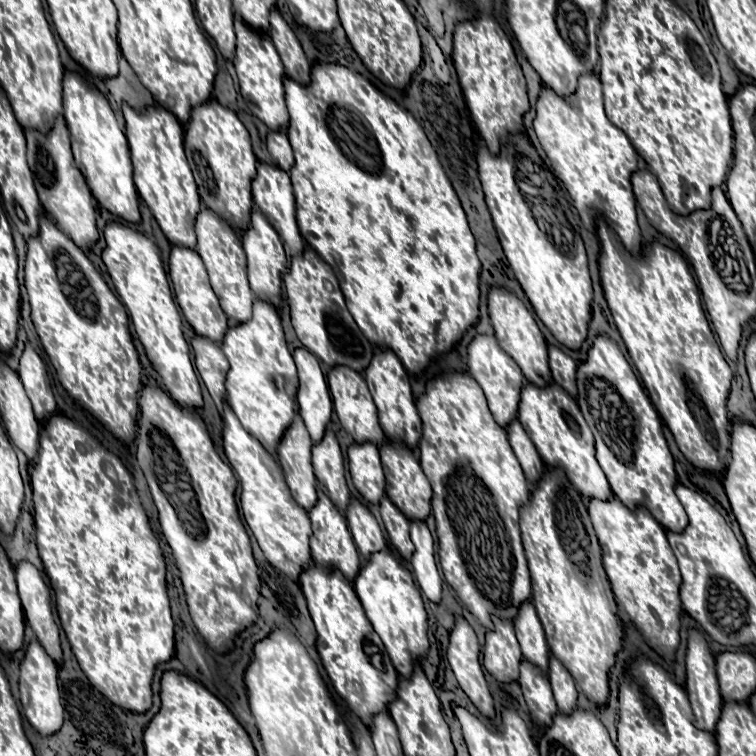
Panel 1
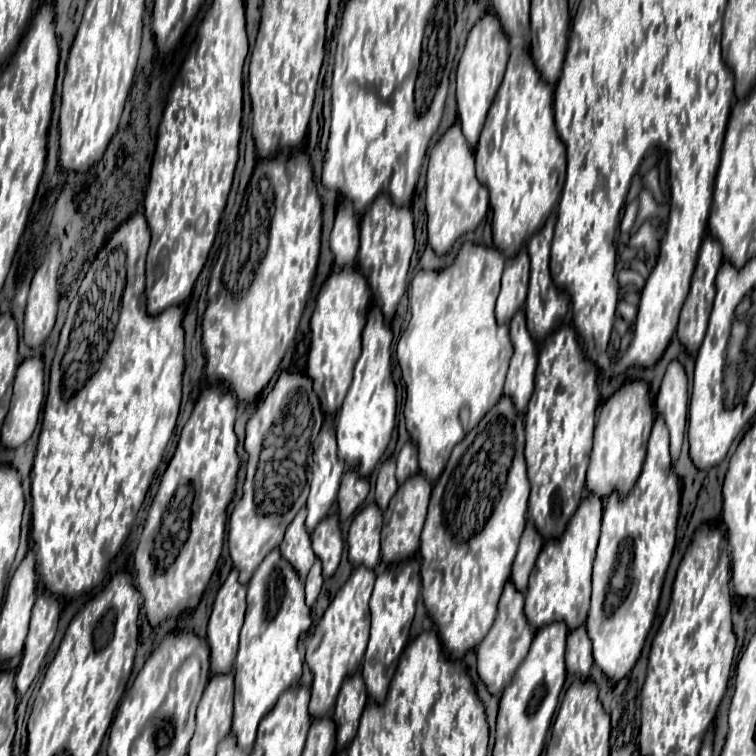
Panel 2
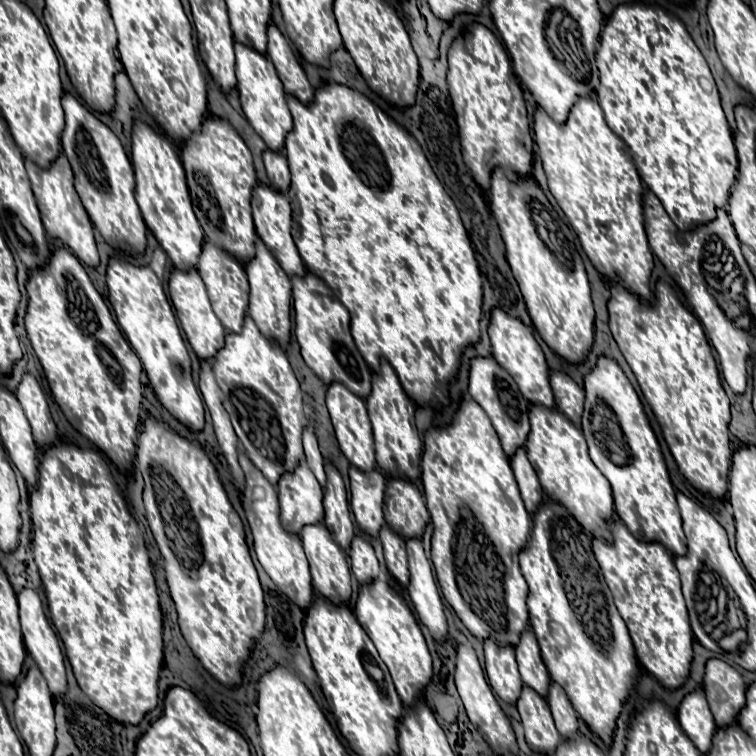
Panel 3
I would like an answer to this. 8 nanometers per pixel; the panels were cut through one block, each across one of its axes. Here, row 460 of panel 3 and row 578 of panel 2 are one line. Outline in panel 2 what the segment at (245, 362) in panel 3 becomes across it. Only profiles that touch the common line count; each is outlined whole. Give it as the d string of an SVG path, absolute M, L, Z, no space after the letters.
M274 548L270 556L258 566L248 584L248 610L246 622L240 634L240 650L236 656L236 696L234 696L234 724L232 734L238 746L250 754L256 740L256 728L260 720L274 708L278 696L290 686L298 684L302 676L304 656L298 642L312 624L310 608L304 602L304 582L294 568Z

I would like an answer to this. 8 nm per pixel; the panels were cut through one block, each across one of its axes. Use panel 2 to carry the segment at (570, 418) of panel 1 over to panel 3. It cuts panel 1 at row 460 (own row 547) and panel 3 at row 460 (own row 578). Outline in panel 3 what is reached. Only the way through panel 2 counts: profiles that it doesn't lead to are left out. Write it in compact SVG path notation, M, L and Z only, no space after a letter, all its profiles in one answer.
M544 406L530 408L530 426L532 430L524 448L548 498L558 500L558 504L566 504L574 520L578 520L578 524L582 524L582 528L586 528L594 538L602 536L602 540L610 540L606 520L614 518L612 488L602 472L598 472L598 468L592 464L582 430L578 430L558 410L548 410Z

